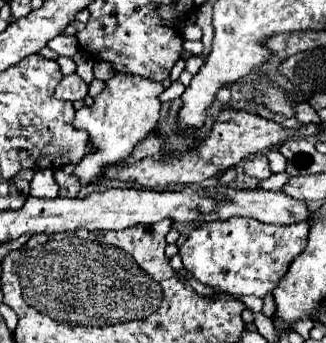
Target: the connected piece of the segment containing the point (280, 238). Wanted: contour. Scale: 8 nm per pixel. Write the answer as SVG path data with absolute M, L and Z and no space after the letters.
M235 216L229 220L199 224L179 248L179 254L185 270L203 286L233 296L265 298L273 294L279 280L287 274L293 258L305 250L309 228L309 222L275 226L261 224L253 218Z

